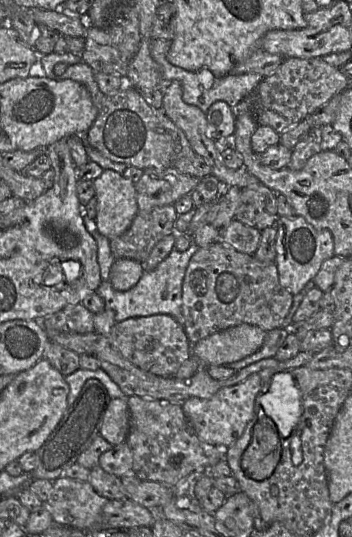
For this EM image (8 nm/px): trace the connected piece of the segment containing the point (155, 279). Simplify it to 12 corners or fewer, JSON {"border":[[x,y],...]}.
{"border":[[174,248],[127,291],[97,294],[116,323],[167,314],[184,326],[183,281],[198,248]]}

